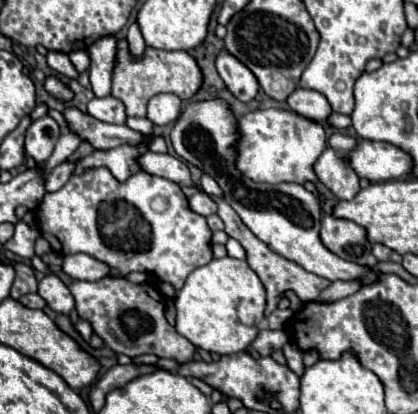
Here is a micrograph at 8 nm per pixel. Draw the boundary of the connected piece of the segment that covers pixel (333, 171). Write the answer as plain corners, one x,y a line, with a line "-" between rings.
327,147
315,163
315,173
319,181
337,197
353,199
359,193
359,175
351,169
349,161
335,149

